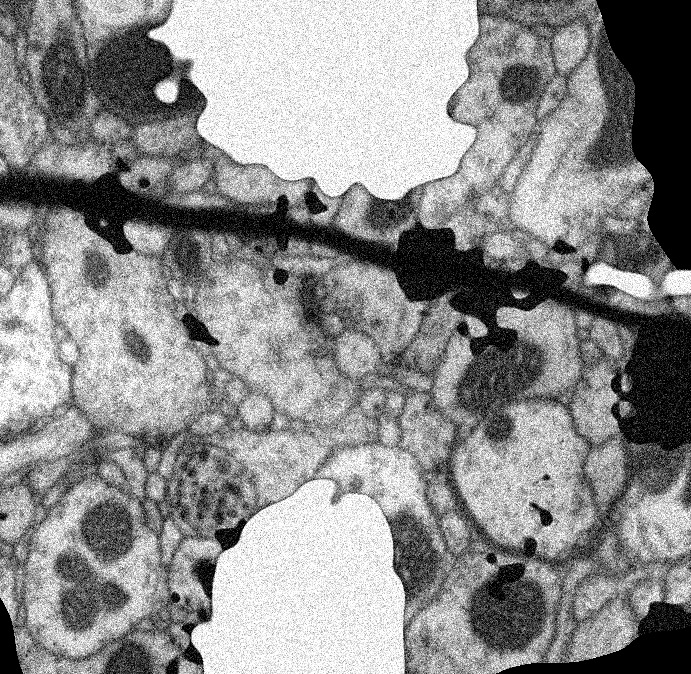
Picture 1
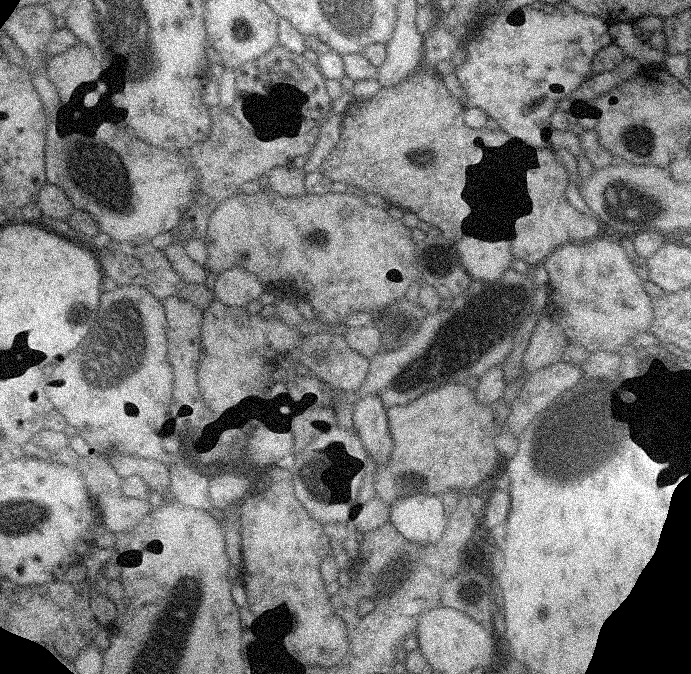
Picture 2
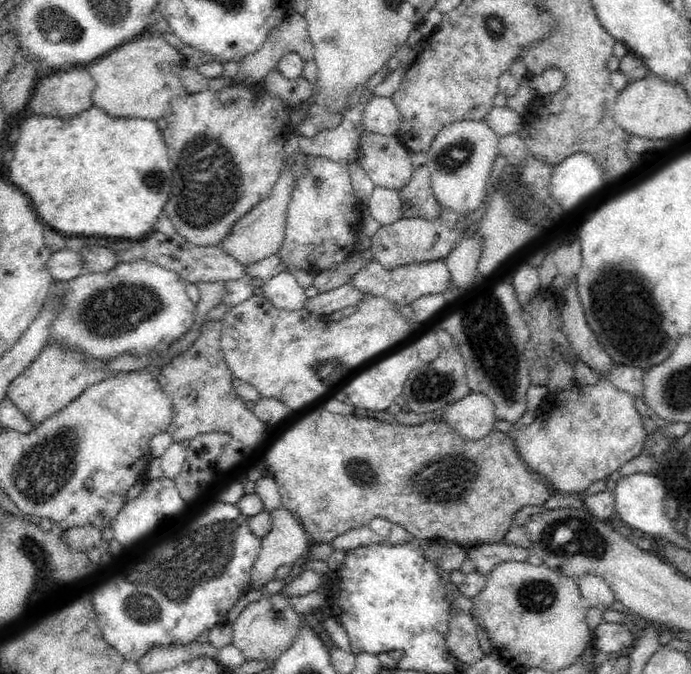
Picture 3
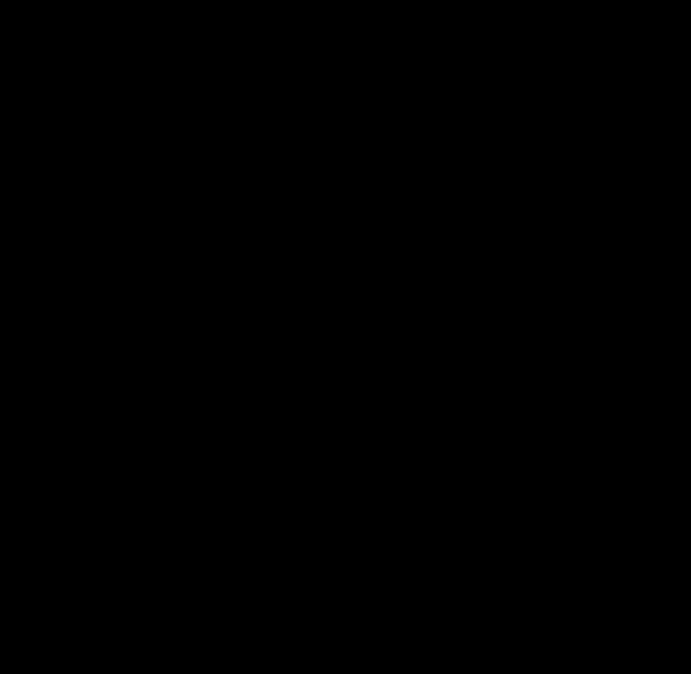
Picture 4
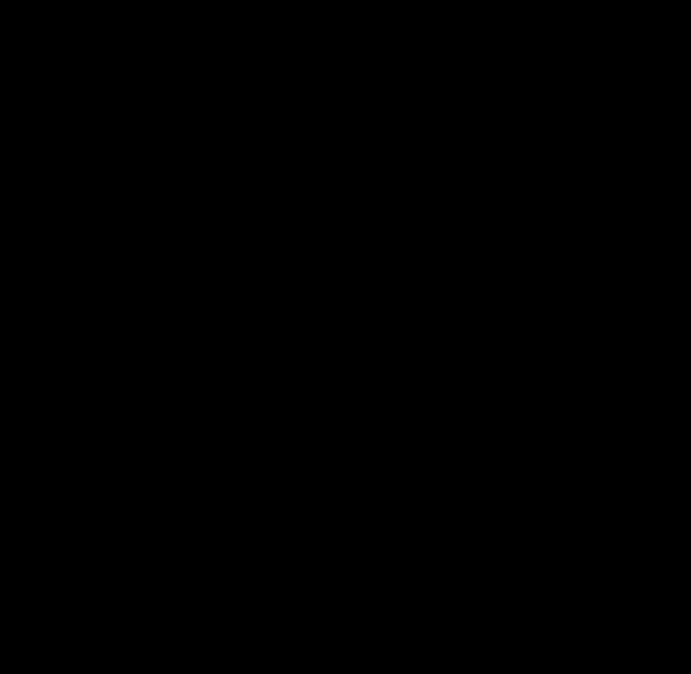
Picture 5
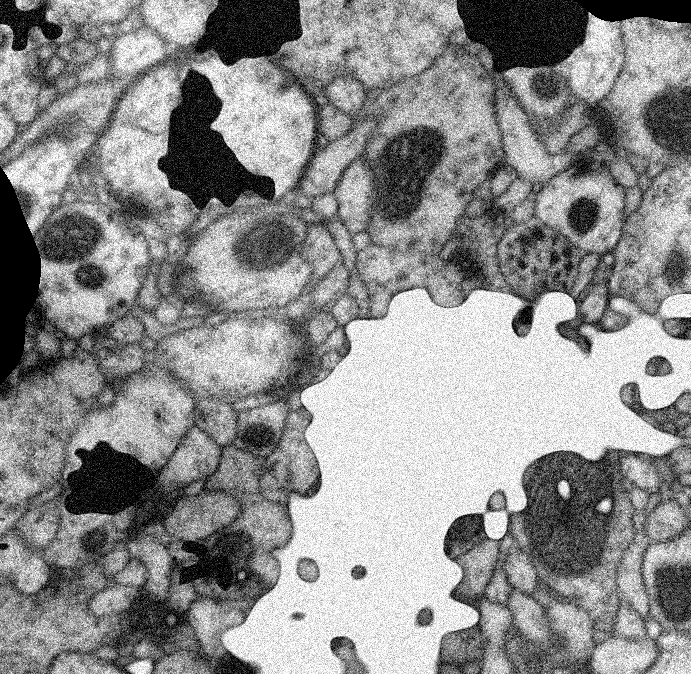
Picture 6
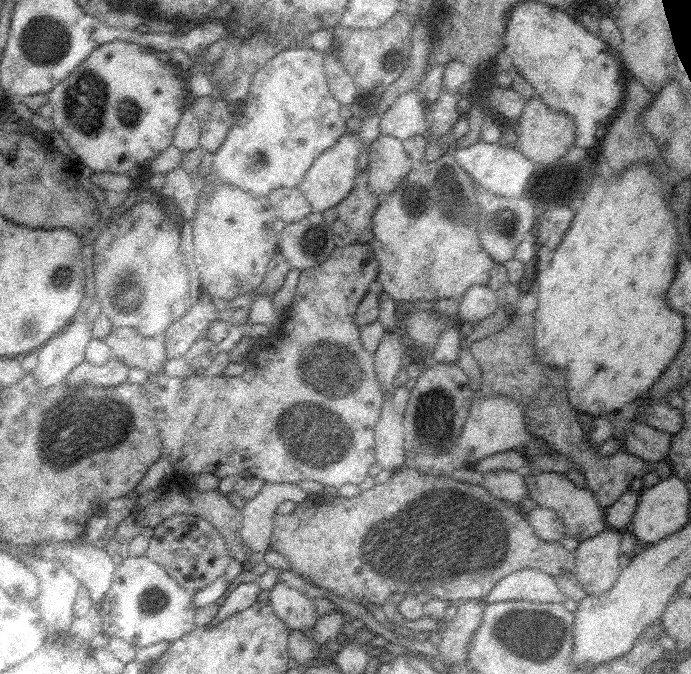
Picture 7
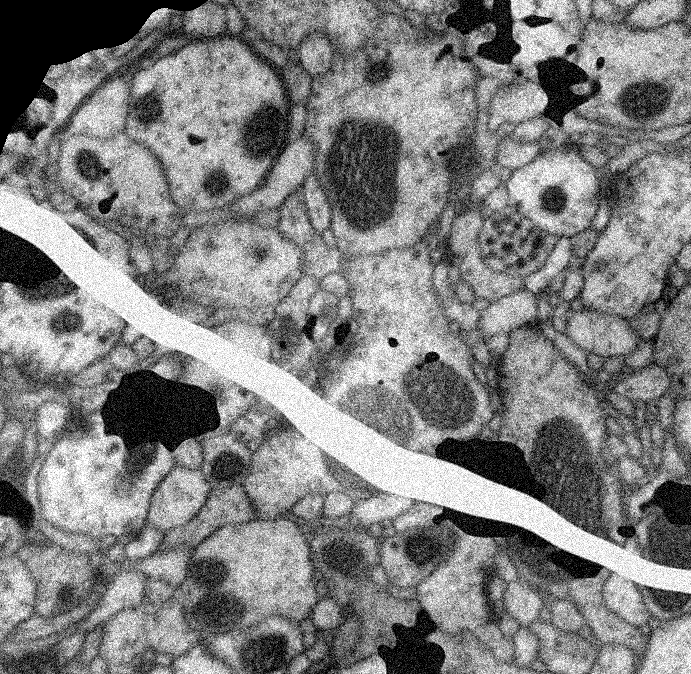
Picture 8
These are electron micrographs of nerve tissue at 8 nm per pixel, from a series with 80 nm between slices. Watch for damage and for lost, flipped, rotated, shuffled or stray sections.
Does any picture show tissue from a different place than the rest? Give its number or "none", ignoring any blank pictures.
none

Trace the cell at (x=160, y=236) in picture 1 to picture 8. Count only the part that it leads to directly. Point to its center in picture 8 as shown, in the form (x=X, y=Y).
(x=523, y=602)

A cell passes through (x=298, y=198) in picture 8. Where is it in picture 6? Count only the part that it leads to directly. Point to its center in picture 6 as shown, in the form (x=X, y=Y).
(x=321, y=249)

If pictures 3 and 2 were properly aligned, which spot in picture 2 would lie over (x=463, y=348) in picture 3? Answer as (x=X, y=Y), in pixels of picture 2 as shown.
(x=456, y=314)

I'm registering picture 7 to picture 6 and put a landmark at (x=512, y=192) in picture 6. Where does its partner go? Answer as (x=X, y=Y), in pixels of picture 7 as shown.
(x=117, y=538)

